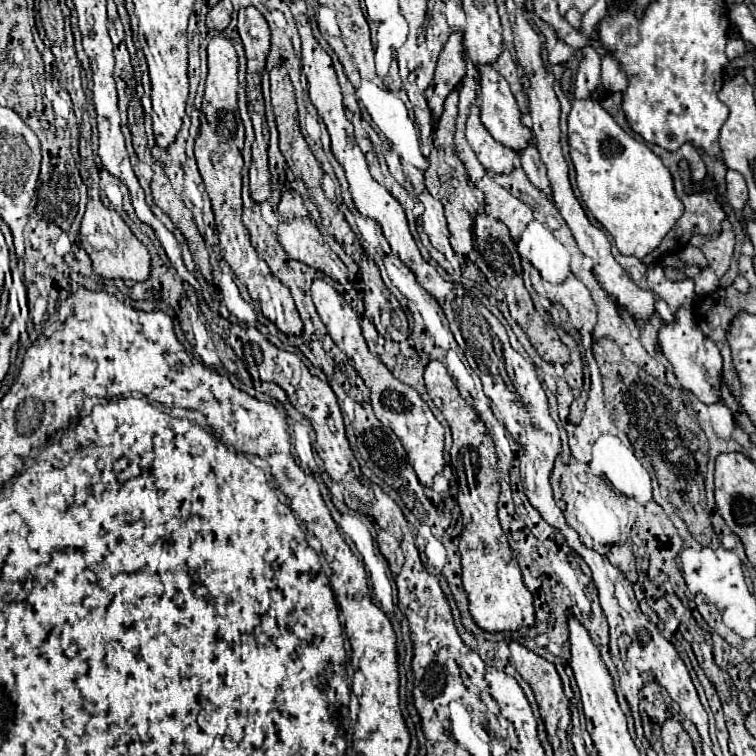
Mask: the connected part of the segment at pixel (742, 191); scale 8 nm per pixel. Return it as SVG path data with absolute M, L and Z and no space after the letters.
M727 170L725 198L729 200L729 204L731 204L731 208L735 212L741 212L745 202L747 202L747 184L745 184L745 178L739 172L735 172L735 170Z

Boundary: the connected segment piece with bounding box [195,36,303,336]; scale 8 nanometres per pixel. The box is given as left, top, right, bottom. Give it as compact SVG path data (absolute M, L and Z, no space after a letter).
M215 36L209 46L209 74L207 74L207 88L203 98L203 132L195 140L195 158L199 172L205 182L205 190L211 198L215 224L219 232L219 246L225 262L233 268L235 276L247 286L247 292L253 302L259 304L261 312L287 336L299 336L303 332L303 322L295 308L293 296L287 286L283 286L269 270L263 258L253 250L249 242L249 232L241 222L241 170L243 170L243 124L237 112L237 54L233 44L223 38Z

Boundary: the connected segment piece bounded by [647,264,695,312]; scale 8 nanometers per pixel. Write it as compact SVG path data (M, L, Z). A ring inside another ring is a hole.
M649 264L647 266L647 284L657 296L661 296L669 304L673 312L677 312L681 306L691 308L693 304L693 296L695 296L693 278L685 278L683 282L671 282L665 278L663 268L659 264Z

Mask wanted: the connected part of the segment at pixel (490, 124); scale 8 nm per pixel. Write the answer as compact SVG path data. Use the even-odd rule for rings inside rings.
M479 66L479 76L481 76L481 82L479 82L479 88L477 88L477 96L481 98L481 122L485 124L485 128L489 130L489 134L501 142L503 146L515 150L515 152L521 152L529 146L529 140L533 138L531 130L527 126L521 124L521 110L515 102L515 96L513 92L509 90L509 84L507 80L493 68L493 66Z

